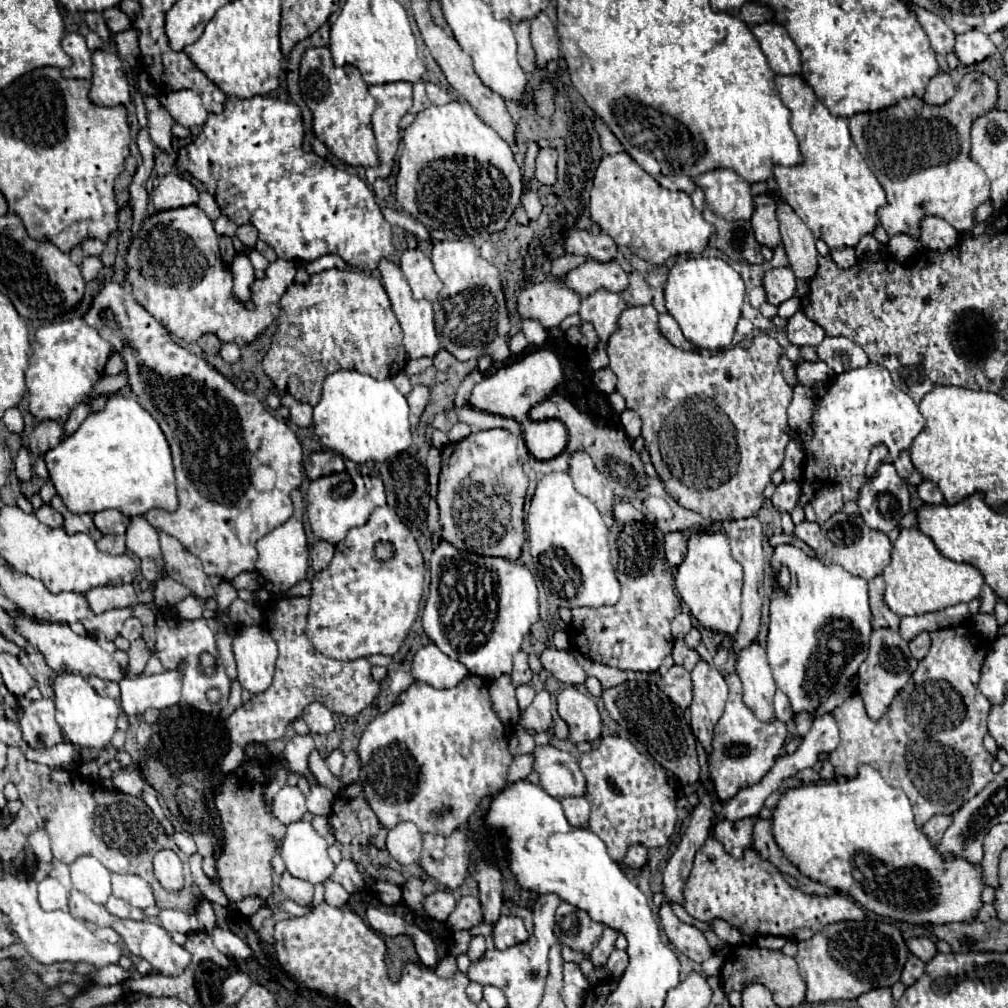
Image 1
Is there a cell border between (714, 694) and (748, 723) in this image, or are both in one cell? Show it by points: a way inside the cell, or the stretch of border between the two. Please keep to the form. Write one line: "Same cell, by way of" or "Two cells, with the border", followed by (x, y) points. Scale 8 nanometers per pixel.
Two cells, with the border (708, 753), (712, 749), (715, 726), (721, 719), (726, 701), (728, 700), (726, 677)

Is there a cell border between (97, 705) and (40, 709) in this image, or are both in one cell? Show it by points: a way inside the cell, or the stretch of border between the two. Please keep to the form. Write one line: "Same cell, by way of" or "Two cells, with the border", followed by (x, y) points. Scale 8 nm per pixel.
Two cells, with the border (52, 696), (56, 706), (56, 721), (57, 724), (59, 724), (59, 726), (61, 727), (61, 730), (63, 731), (63, 736), (65, 740)

